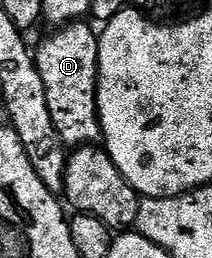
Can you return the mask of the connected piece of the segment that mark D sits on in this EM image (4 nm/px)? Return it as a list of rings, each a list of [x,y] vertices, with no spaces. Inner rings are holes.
[[[80,20],[62,26],[35,49],[39,75],[43,75],[43,87],[47,91],[47,107],[51,110],[55,131],[59,131],[59,139],[63,139],[66,147],[96,146],[102,140],[97,102],[101,39],[92,24],[85,24]]]

